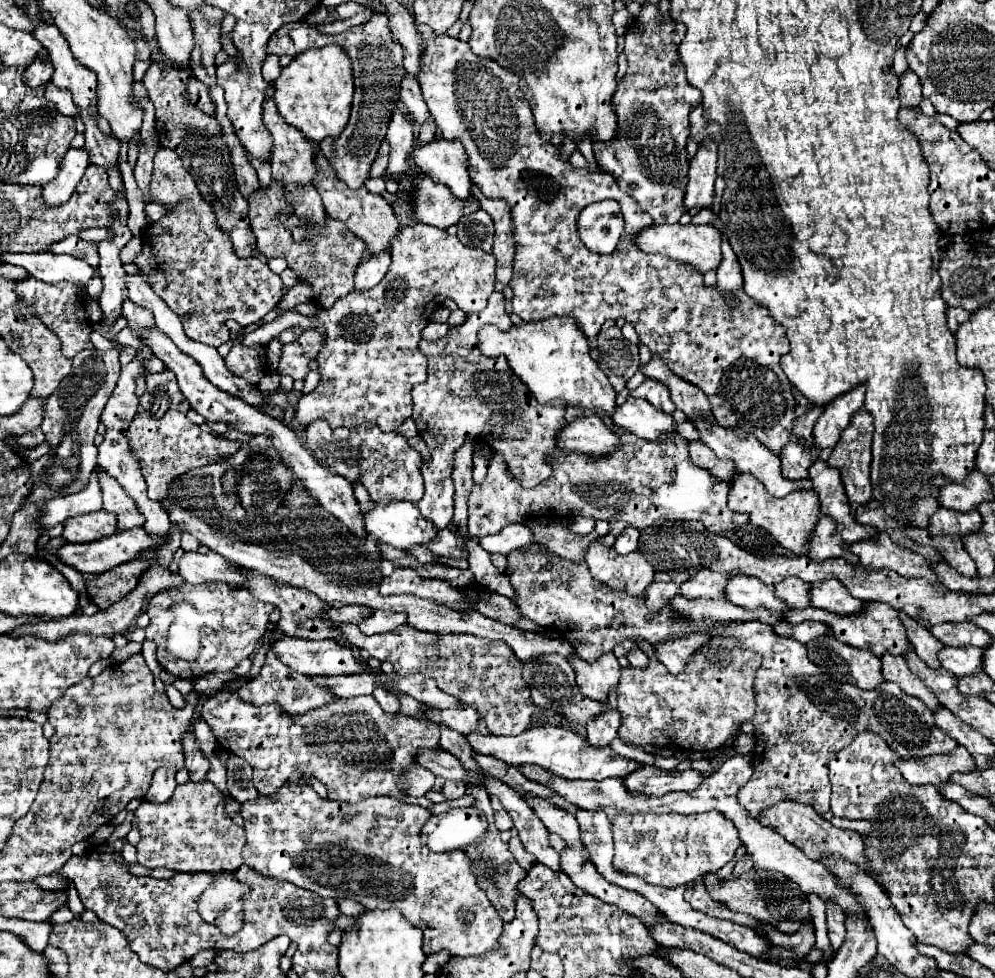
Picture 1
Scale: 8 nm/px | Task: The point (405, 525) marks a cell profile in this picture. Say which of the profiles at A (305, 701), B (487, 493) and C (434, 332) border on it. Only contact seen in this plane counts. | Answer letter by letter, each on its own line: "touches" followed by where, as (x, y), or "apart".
A: apart
B: apart
C: apart

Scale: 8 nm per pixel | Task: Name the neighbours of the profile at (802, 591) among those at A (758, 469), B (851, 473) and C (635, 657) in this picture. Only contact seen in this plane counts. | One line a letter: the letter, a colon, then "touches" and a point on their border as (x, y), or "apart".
A: apart
B: apart
C: apart

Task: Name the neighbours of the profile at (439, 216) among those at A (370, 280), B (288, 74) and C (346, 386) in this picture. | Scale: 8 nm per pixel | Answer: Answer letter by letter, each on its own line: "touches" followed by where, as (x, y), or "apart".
A: apart
B: apart
C: touches (431, 225)

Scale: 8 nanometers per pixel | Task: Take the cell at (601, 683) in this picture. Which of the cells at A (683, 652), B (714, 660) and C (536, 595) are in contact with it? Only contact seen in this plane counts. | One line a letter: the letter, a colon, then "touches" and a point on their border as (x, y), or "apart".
A: apart
B: touches (619, 678)
C: touches (594, 661)

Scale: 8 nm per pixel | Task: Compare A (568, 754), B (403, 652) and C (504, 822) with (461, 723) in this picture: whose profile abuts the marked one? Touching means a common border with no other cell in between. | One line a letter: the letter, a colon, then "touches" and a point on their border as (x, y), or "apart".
A: touches (477, 732)
B: touches (477, 715)
C: apart

